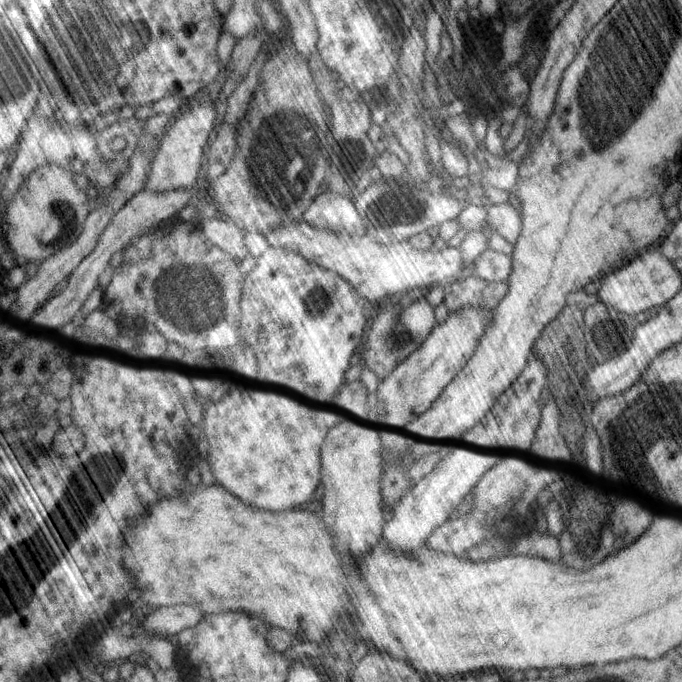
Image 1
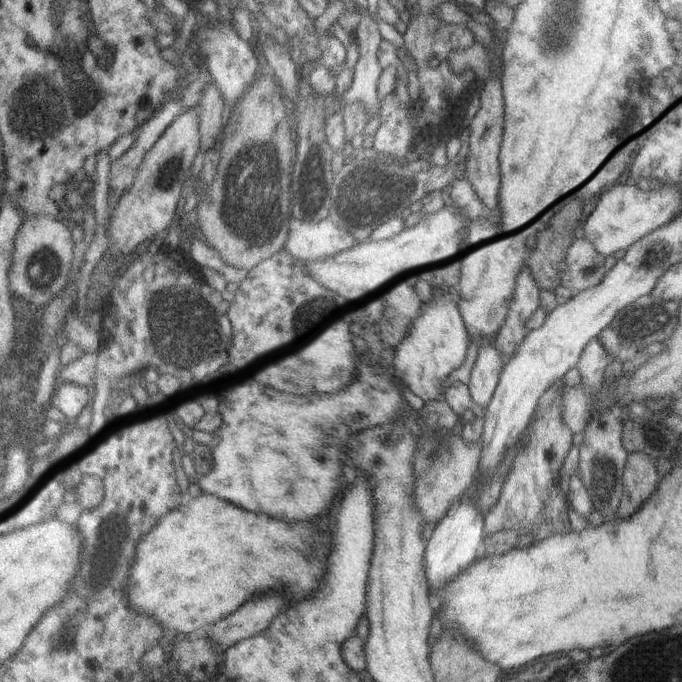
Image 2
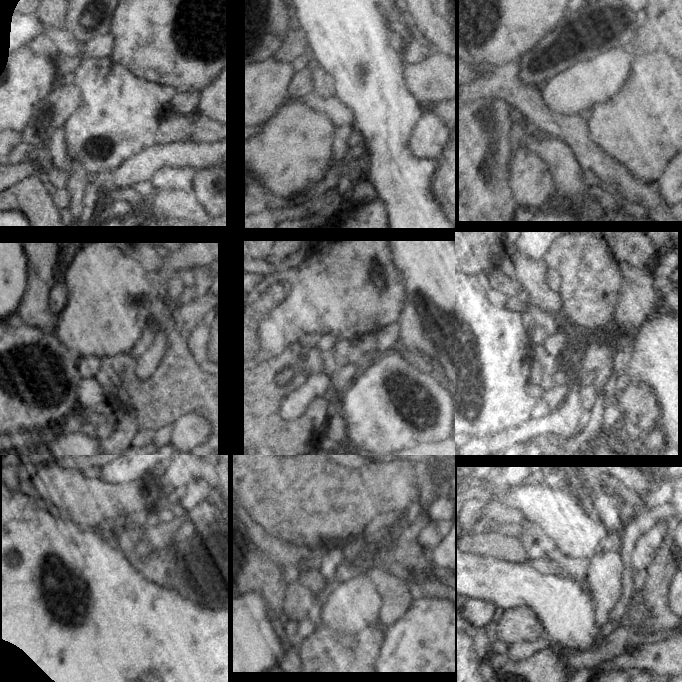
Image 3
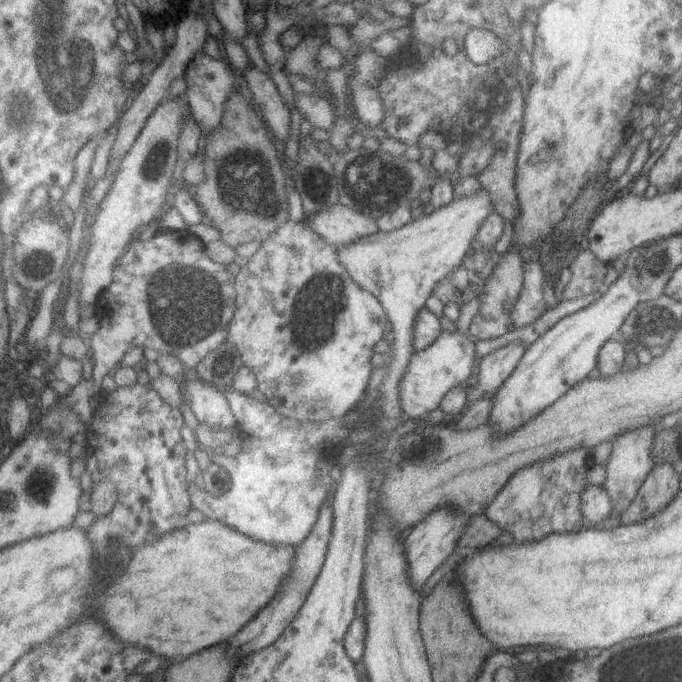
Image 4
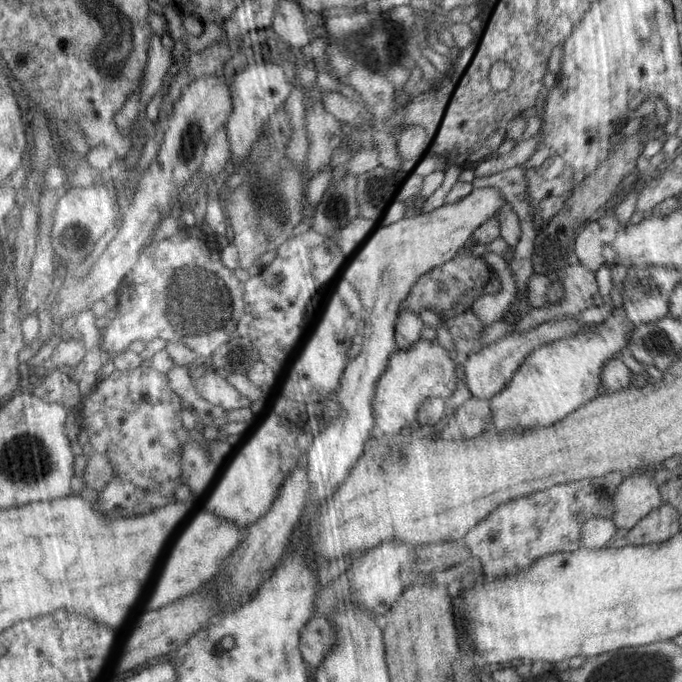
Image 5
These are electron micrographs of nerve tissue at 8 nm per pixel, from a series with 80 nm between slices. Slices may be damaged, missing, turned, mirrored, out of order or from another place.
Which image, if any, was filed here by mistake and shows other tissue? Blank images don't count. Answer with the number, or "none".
3

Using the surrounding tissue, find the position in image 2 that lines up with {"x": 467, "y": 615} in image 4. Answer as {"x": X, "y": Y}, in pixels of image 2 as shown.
{"x": 481, "y": 638}

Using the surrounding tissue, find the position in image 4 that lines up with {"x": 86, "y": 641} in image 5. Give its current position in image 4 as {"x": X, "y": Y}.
{"x": 92, "y": 664}

